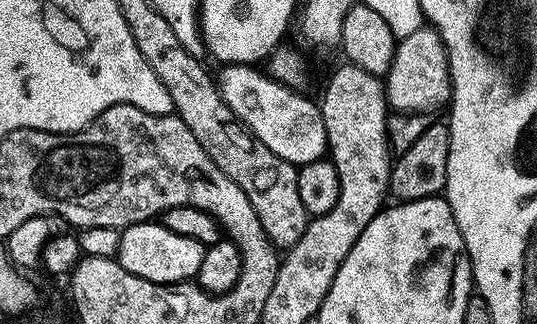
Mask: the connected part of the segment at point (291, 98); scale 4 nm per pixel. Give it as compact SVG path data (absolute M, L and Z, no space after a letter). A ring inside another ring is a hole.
M224 66L221 71L221 75L218 74L217 77L217 84L223 100L225 101L225 103L227 103L236 119L240 121L240 123L242 123L242 125L244 125L244 127L246 127L248 131L252 132L252 134L254 134L256 138L261 140L263 145L266 145L266 147L268 147L270 151L273 151L273 153L275 153L277 157L280 157L281 159L283 159L283 161L287 161L287 163L298 169L315 162L322 161L326 158L326 155L328 154L330 148L330 145L328 143L328 129L325 127L323 110L316 102L314 104L311 100L303 97L304 94L301 94L298 90L292 90L288 88L286 85L281 84L279 81L273 80L268 74L265 74L264 72L263 74L259 73L260 70L258 68L255 68L254 66Z

